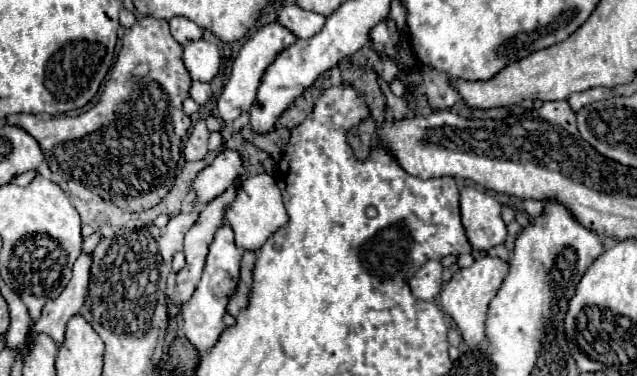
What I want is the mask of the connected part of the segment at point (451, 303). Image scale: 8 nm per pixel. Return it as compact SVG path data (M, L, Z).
M482 255L482 257L478 257L474 261L472 267L460 269L444 285L444 289L440 293L440 305L452 317L452 321L456 323L456 327L460 329L460 333L462 333L462 337L464 337L464 341L468 345L480 345L480 343L486 341L486 335L484 335L484 319L486 319L488 303L498 293L498 289L500 289L504 277L506 277L506 273L508 273L508 263L504 263L498 257Z

